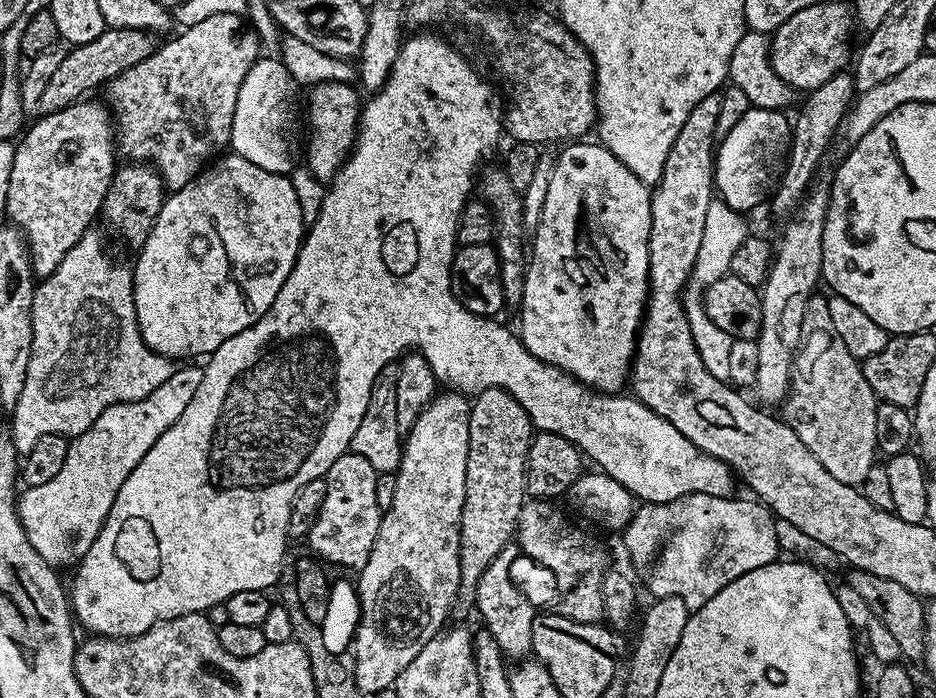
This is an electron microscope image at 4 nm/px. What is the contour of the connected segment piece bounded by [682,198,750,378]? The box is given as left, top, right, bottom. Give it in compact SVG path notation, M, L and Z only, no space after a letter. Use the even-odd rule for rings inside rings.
M713 199L710 210L706 210L706 230L702 230L702 247L698 249L698 258L694 262L691 277L682 297L684 313L687 314L690 322L690 334L694 334L694 346L698 346L698 354L710 370L710 374L721 378L727 378L730 374L730 346L733 339L727 336L726 330L718 330L718 326L714 326L714 322L710 322L704 309L702 293L714 282L718 282L718 278L731 273L734 253L750 235L747 222L739 214L741 215L733 205L725 204L723 199Z

